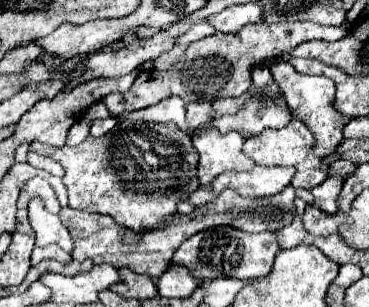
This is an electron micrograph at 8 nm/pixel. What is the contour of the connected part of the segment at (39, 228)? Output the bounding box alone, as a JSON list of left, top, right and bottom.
[29,197,73,253]

